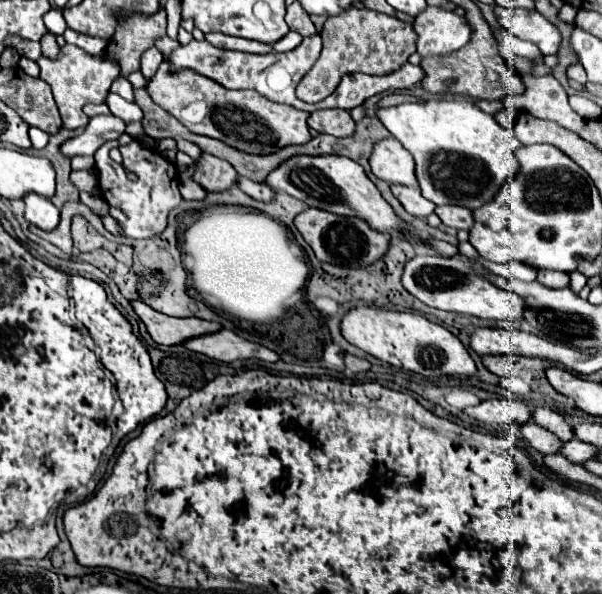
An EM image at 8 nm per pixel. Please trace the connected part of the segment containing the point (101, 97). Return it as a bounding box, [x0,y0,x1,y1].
[37,43,119,129]

